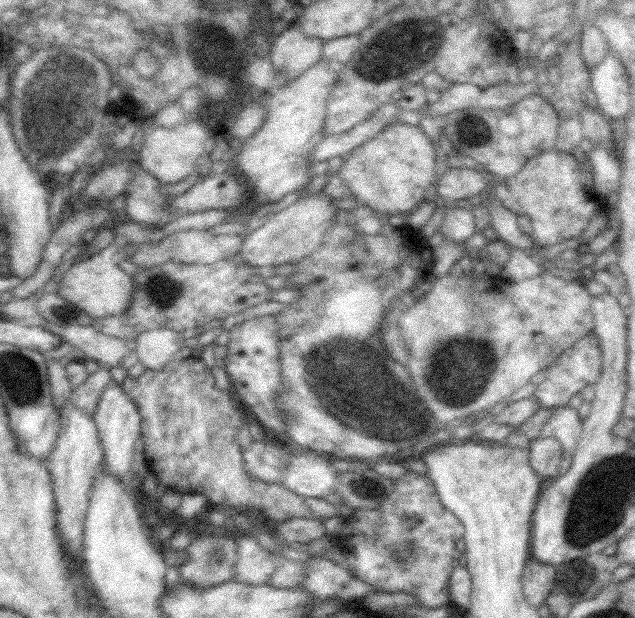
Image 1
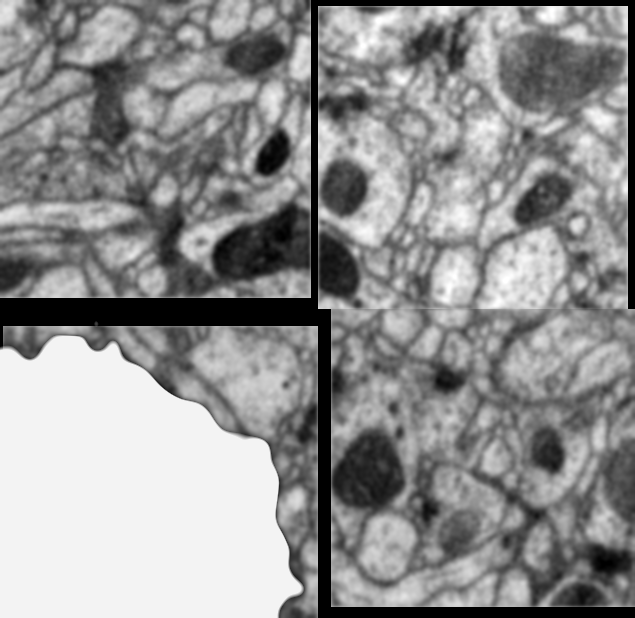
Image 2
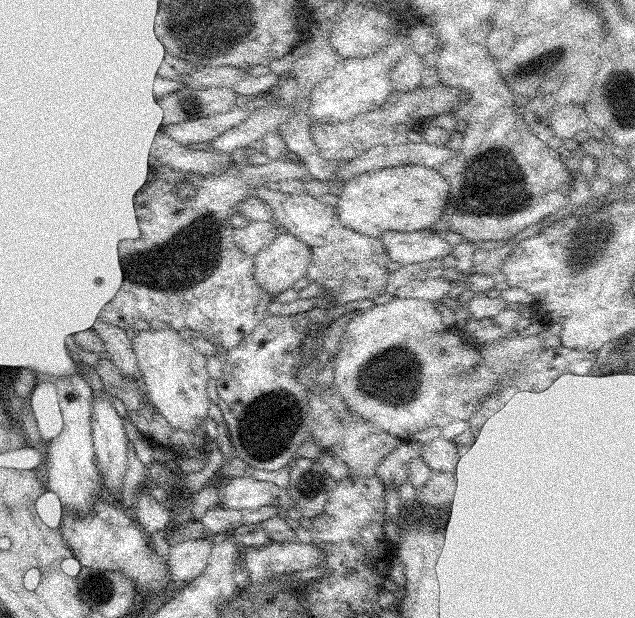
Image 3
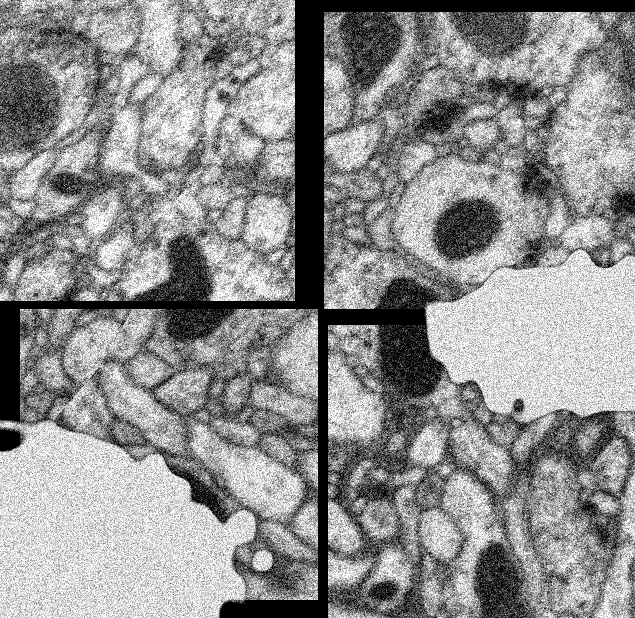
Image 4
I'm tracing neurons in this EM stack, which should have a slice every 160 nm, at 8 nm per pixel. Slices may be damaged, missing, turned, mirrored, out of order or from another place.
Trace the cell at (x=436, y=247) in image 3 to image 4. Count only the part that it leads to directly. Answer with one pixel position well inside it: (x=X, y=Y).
(x=348, y=152)

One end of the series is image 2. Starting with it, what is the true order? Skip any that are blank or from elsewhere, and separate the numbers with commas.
2, 4, 3, 1

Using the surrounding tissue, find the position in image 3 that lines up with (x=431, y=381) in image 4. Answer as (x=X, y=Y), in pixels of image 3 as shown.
(x=266, y=459)

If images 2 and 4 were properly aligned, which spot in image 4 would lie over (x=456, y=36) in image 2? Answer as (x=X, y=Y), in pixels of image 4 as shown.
(x=554, y=71)

